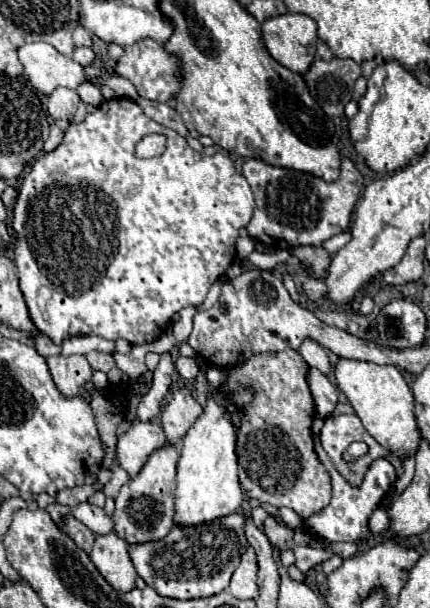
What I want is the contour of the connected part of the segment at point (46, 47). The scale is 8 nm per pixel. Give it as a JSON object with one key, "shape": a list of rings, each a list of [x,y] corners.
{"shape":[[[27,43],[17,49],[17,55],[25,77],[43,95],[49,95],[57,87],[77,89],[85,81],[83,67],[55,51],[49,43]]]}

